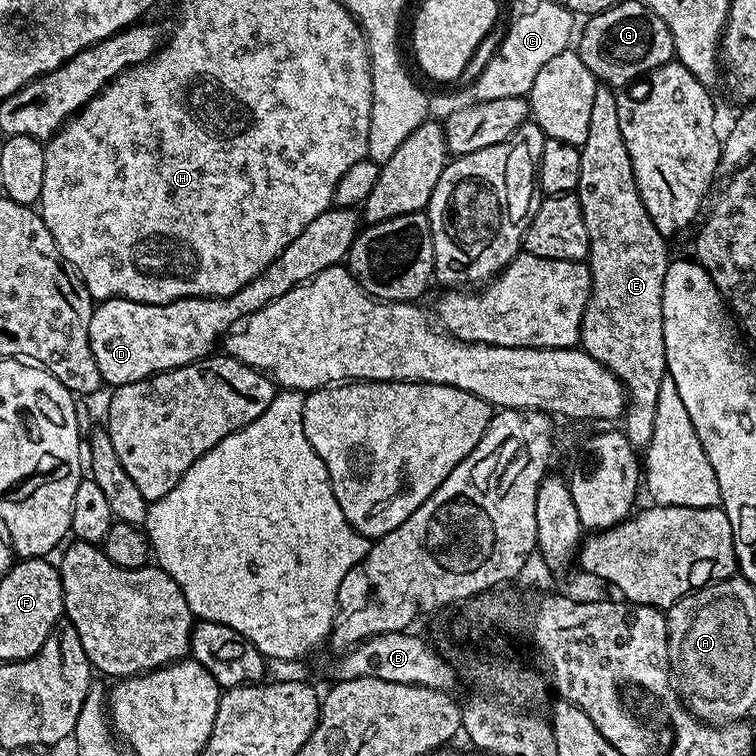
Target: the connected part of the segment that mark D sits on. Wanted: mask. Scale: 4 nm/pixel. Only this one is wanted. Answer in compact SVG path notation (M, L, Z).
M333 206L326 209L258 278L251 280L242 290L238 290L232 296L191 296L165 304L147 304L146 302L134 302L121 296L115 296L112 300L101 300L93 307L90 318L90 350L94 354L94 362L98 362L98 374L105 385L119 386L145 380L148 376L156 376L160 372L168 372L171 368L181 368L192 364L196 360L203 360L205 356L217 347L218 341L227 336L233 328L237 327L247 316L262 310L274 298L282 298L286 290L296 288L299 284L305 284L313 280L316 275L327 268L337 267L347 257L350 246L356 241L356 233L362 227L361 217L355 207Z

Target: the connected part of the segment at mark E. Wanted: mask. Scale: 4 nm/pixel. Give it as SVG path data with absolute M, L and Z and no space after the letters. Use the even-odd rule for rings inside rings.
M607 86L597 87L594 94L594 103L590 109L590 130L586 130L586 142L579 145L580 157L582 158L582 170L578 173L578 186L574 195L580 200L582 206L582 218L586 222L586 234L588 235L588 259L586 261L590 274L592 275L592 293L588 299L588 305L582 318L580 327L579 347L590 354L602 366L606 366L614 373L618 379L624 383L626 389L626 411L622 417L622 431L624 437L630 442L630 446L637 450L644 450L651 442L654 427L655 407L658 404L658 390L662 378L667 373L666 366L666 346L664 345L664 335L662 334L662 282L666 282L666 270L670 263L666 238L656 229L642 198L638 194L638 186L634 178L634 170L630 162L630 154L626 150L626 142L622 138L622 126L618 126L618 102L617 93Z

